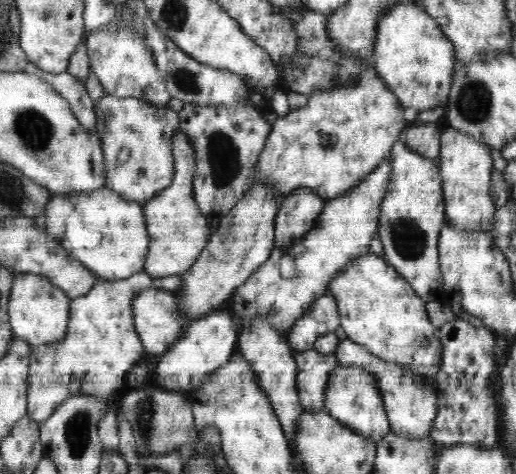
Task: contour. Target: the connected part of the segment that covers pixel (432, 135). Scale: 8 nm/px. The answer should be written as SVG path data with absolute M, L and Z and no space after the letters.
M410 123L404 127L406 146L410 150L438 162L441 147L441 132L437 123Z

